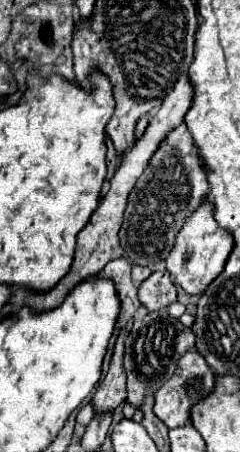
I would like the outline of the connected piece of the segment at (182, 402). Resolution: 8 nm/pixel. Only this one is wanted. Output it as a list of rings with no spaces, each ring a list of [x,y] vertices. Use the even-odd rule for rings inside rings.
[[[190,349],[190,351],[186,351],[180,357],[174,375],[156,391],[156,397],[154,397],[154,415],[168,429],[182,427],[190,419],[190,407],[192,407],[192,403],[198,403],[200,399],[204,399],[208,393],[212,393],[212,389],[214,389],[214,373],[212,373],[212,369],[208,367],[208,363],[204,361],[204,357],[196,349]]]

